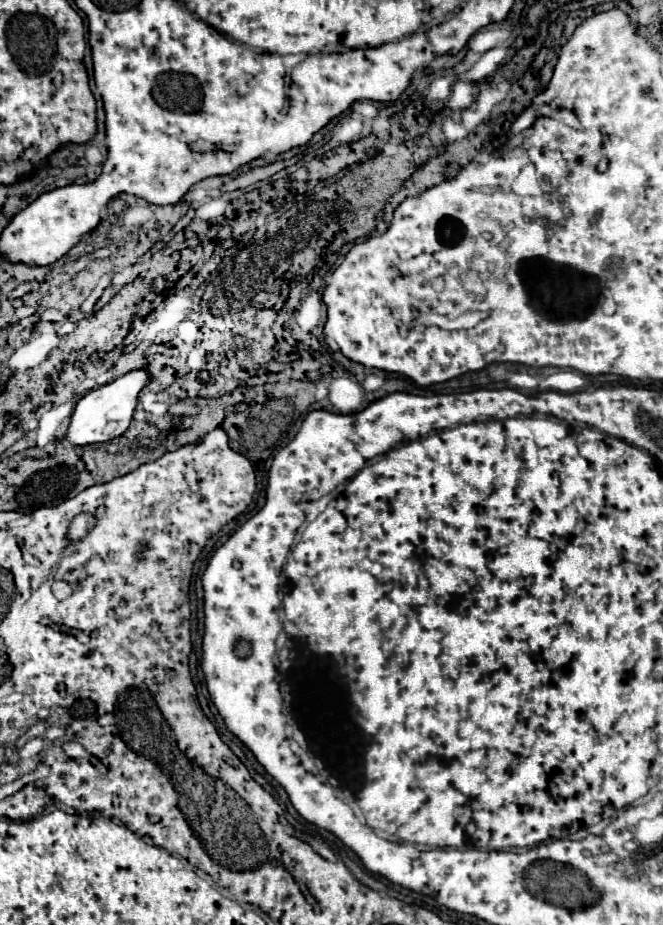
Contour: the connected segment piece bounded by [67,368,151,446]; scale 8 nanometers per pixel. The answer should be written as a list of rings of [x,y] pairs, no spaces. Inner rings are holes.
[[[143,368],[139,370],[131,370],[127,374],[123,374],[121,378],[103,384],[99,388],[93,388],[91,392],[87,392],[75,406],[69,430],[67,430],[67,442],[73,446],[87,446],[87,444],[95,444],[95,442],[109,442],[117,436],[121,436],[127,428],[129,422],[133,418],[133,410],[137,406],[137,396],[139,392],[151,382],[151,374]]]

